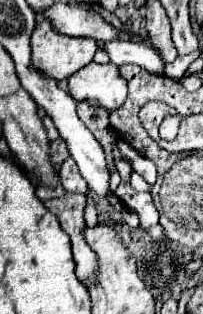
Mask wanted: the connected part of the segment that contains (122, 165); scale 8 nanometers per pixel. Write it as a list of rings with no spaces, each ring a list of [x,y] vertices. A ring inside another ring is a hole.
[[[118,160],[116,168],[118,168],[120,176],[122,176],[122,182],[120,182],[120,186],[116,188],[114,194],[120,198],[120,202],[128,210],[132,210],[132,212],[136,212],[140,216],[140,228],[142,230],[148,230],[150,226],[156,226],[158,224],[158,210],[156,210],[156,206],[152,202],[150,192],[136,192],[130,186],[130,172],[132,172],[132,168],[130,168],[128,162]]]

